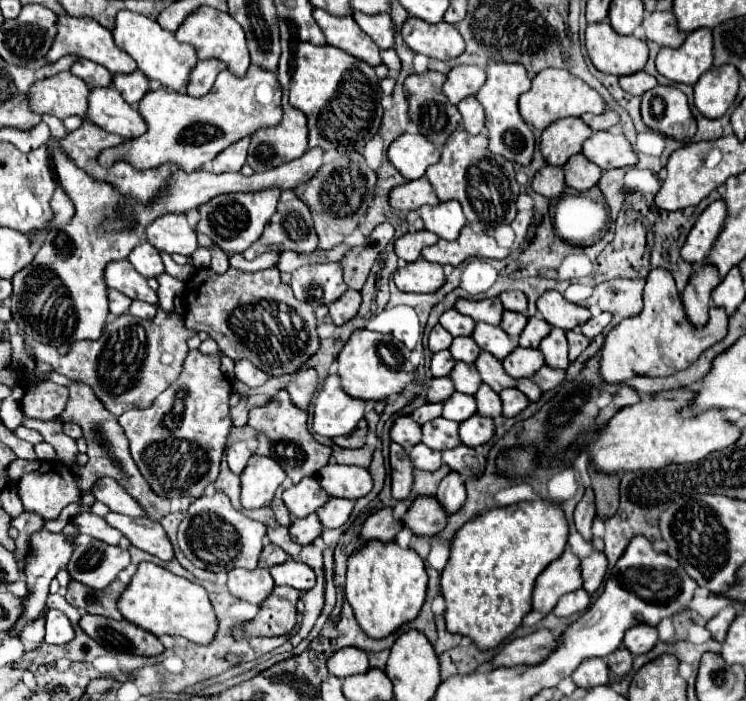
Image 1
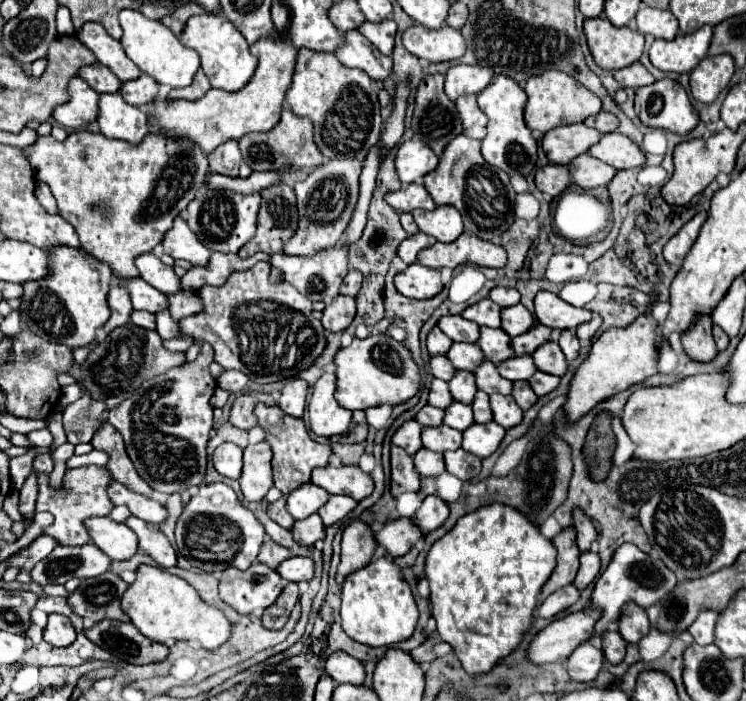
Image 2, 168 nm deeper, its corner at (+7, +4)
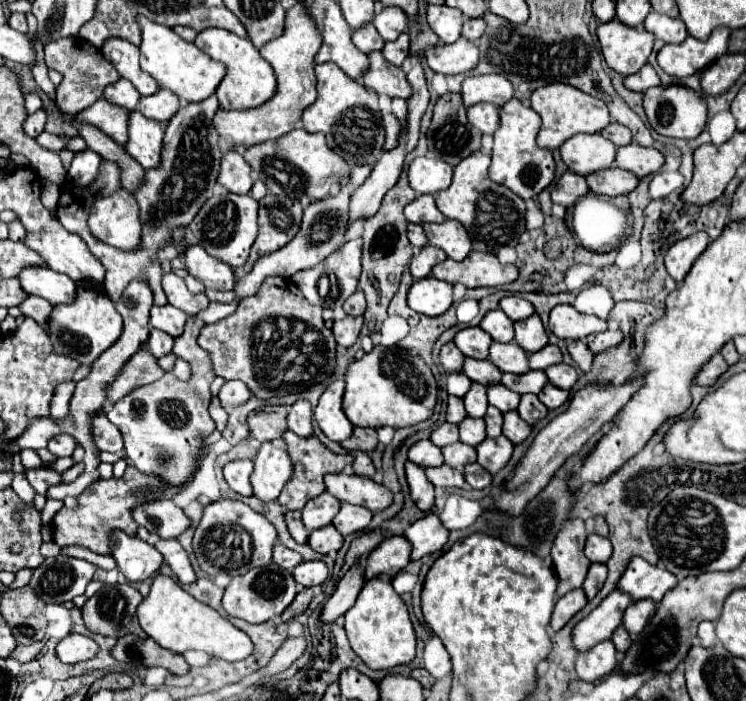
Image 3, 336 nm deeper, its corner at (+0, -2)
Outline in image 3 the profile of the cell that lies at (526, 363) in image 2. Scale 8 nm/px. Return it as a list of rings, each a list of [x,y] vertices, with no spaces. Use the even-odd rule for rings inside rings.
[[[531,370],[525,374],[503,374],[501,382],[517,394],[527,394],[527,392],[539,394],[547,384],[547,376],[543,370]]]

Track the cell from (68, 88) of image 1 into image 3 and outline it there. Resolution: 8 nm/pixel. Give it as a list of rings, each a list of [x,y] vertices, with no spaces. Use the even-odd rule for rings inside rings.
[[[105,98],[97,100],[83,112],[75,116],[75,122],[79,124],[89,124],[105,132],[109,138],[113,138],[117,144],[127,142],[127,110],[121,106],[115,106],[107,102]]]

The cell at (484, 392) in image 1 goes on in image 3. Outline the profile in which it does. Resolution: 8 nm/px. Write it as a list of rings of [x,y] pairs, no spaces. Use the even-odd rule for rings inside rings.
[[[489,406],[489,408],[487,408],[487,414],[485,414],[485,424],[487,424],[487,436],[489,436],[489,438],[497,438],[497,436],[501,436],[503,414],[501,414],[497,408]]]

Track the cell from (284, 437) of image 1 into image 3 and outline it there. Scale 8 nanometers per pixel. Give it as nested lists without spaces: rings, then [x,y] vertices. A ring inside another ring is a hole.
[[[285,430],[283,432],[283,440],[287,442],[287,452],[289,452],[289,458],[293,462],[293,476],[285,484],[285,488],[283,488],[283,492],[279,496],[279,502],[283,506],[287,506],[289,510],[301,510],[307,500],[311,500],[313,496],[319,496],[325,490],[325,484],[323,484],[323,476],[325,474],[329,474],[329,472],[341,472],[347,464],[353,462],[351,454],[335,454],[335,452],[331,452],[327,446],[323,446],[319,442],[317,436],[301,438],[295,432]]]

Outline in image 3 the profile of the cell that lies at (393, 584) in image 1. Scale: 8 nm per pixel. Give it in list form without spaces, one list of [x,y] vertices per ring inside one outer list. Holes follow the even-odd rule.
[[[383,578],[367,580],[357,602],[345,612],[345,632],[355,654],[369,668],[393,668],[407,664],[415,656],[415,630],[403,598]]]

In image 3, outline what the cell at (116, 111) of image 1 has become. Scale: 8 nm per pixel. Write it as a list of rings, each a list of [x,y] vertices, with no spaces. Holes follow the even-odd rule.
[[[129,112],[129,140],[123,144],[125,152],[133,156],[143,168],[157,168],[163,142],[163,124],[145,118],[141,112]]]

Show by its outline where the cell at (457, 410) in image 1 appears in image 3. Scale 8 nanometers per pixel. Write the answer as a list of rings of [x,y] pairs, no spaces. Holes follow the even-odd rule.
[[[467,416],[459,424],[459,436],[461,436],[459,438],[461,442],[465,442],[469,446],[477,446],[485,438],[485,420],[483,418]]]

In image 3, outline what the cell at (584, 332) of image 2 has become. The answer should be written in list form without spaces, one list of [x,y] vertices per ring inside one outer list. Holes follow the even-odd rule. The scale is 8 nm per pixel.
[[[605,330],[605,332],[599,332],[599,334],[587,336],[587,346],[589,346],[595,354],[599,354],[599,352],[607,350],[609,346],[617,344],[621,338],[623,338],[621,330]]]

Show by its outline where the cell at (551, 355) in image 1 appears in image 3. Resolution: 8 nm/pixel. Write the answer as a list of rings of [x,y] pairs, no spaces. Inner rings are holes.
[[[563,362],[549,366],[549,368],[545,370],[545,374],[547,374],[549,382],[551,382],[553,386],[561,388],[561,390],[571,390],[573,384],[575,384],[577,378],[579,378],[579,372],[577,372],[573,366],[563,364]]]

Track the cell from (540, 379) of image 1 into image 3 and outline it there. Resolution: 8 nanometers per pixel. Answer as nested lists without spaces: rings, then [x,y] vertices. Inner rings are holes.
[[[547,384],[547,386],[539,392],[539,400],[541,400],[549,410],[559,408],[561,404],[565,404],[567,398],[569,398],[569,392],[565,392],[565,390],[561,390],[561,388],[555,388],[553,384]]]

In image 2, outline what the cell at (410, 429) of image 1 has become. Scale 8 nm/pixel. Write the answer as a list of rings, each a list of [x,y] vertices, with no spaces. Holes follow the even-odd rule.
[[[410,420],[410,422],[404,422],[402,428],[398,428],[398,432],[394,434],[392,438],[392,444],[404,448],[410,456],[414,456],[420,448],[422,448],[422,426],[416,422],[416,420]]]

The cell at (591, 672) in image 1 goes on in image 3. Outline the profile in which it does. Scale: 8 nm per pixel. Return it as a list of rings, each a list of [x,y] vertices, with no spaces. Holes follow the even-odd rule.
[[[611,640],[597,644],[593,650],[577,656],[577,676],[583,682],[597,682],[603,676],[611,674],[617,664],[617,650]]]

